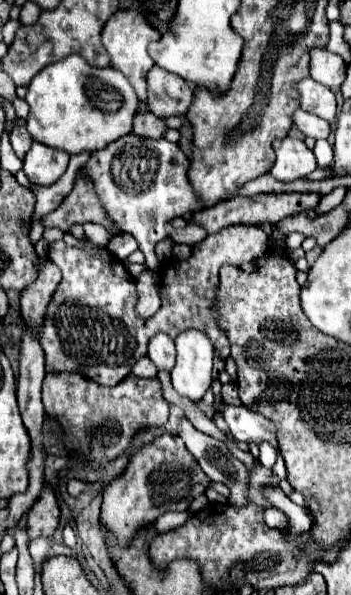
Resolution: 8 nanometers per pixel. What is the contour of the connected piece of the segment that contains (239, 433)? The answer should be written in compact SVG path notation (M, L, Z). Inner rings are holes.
M224 405L222 411L232 435L236 441L244 441L244 443L260 443L266 441L270 445L274 445L278 449L278 441L276 441L276 429L274 423L250 409L242 407L232 407L232 405Z

